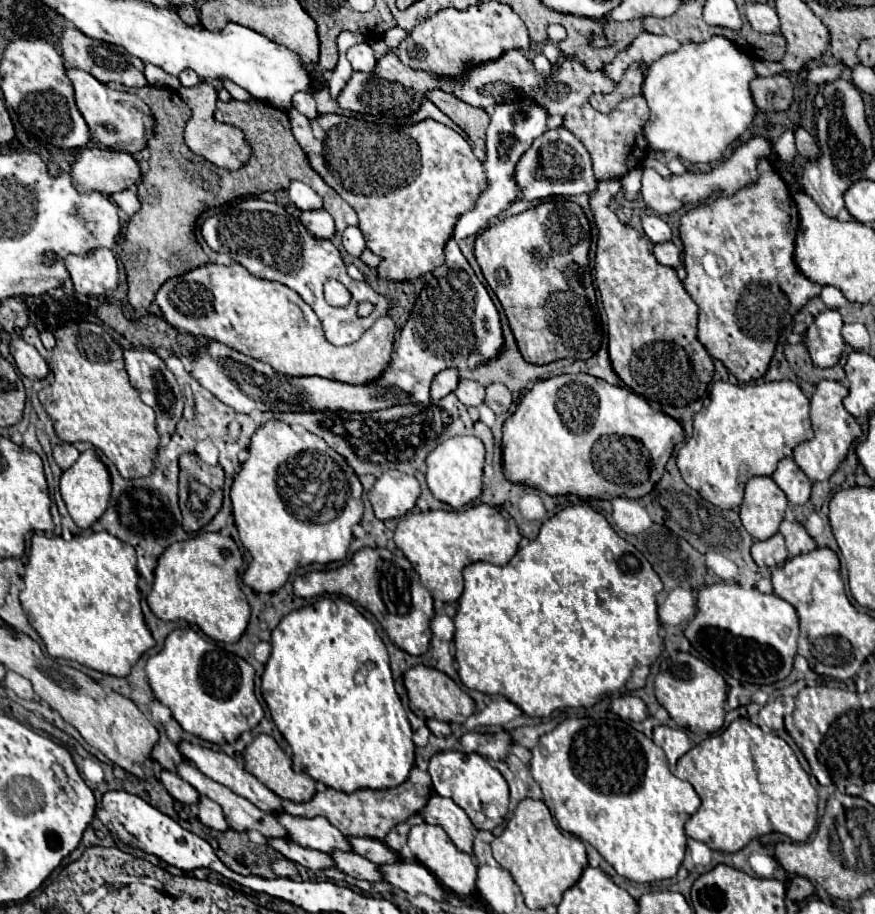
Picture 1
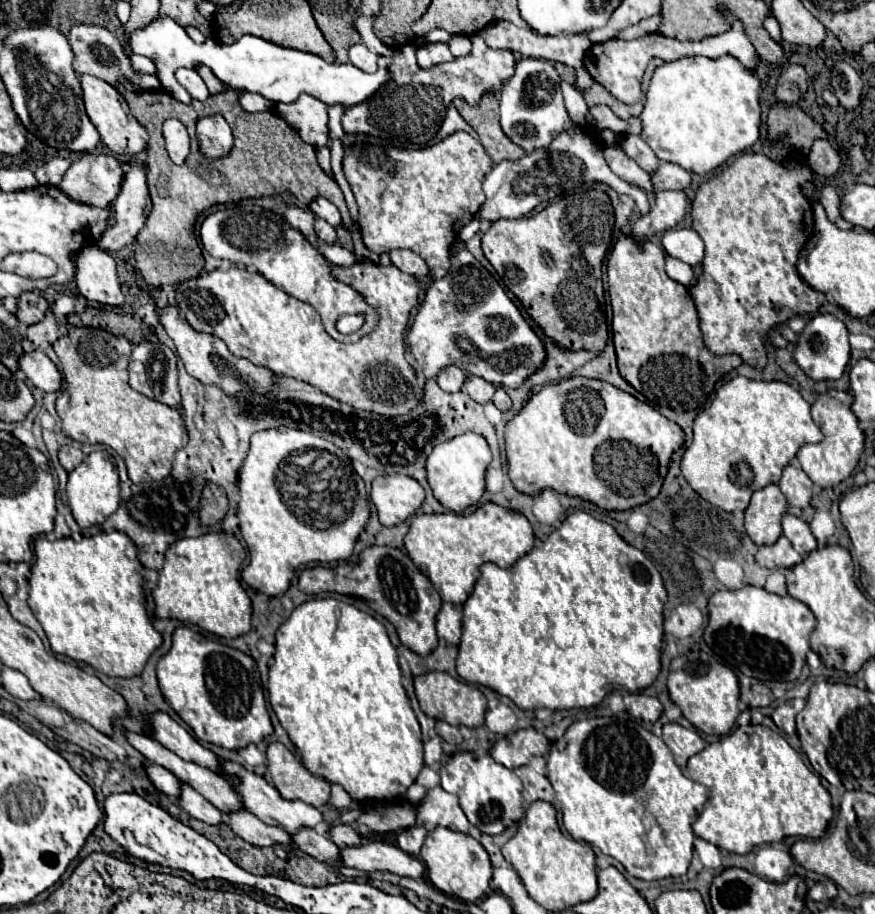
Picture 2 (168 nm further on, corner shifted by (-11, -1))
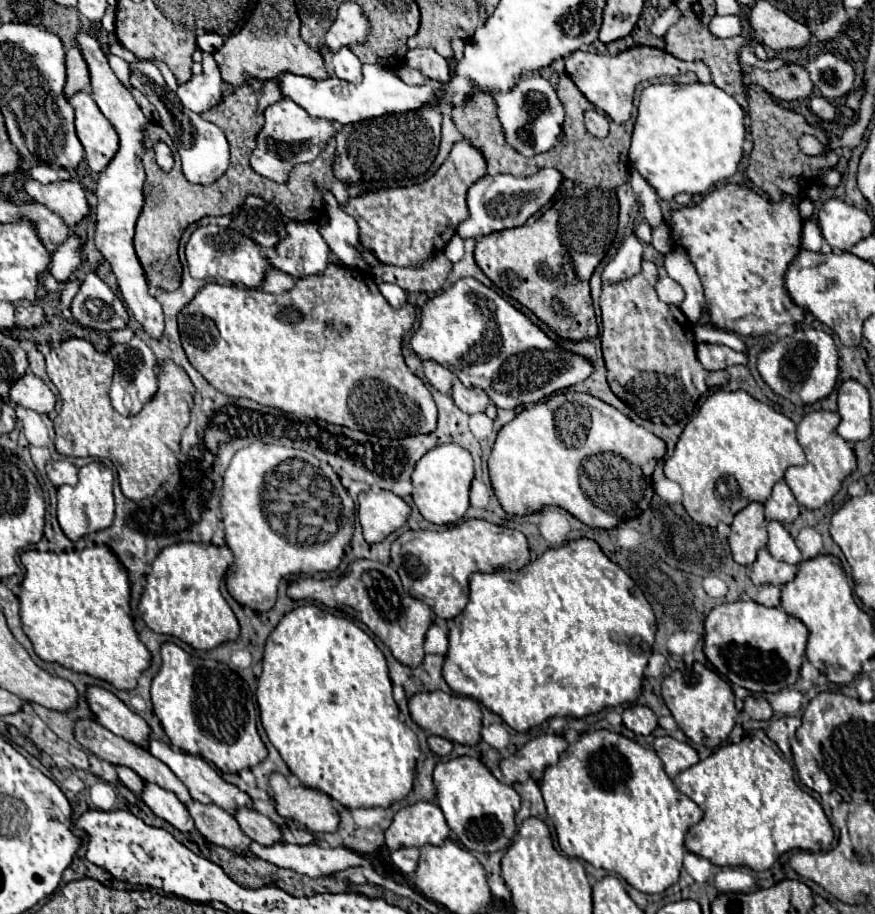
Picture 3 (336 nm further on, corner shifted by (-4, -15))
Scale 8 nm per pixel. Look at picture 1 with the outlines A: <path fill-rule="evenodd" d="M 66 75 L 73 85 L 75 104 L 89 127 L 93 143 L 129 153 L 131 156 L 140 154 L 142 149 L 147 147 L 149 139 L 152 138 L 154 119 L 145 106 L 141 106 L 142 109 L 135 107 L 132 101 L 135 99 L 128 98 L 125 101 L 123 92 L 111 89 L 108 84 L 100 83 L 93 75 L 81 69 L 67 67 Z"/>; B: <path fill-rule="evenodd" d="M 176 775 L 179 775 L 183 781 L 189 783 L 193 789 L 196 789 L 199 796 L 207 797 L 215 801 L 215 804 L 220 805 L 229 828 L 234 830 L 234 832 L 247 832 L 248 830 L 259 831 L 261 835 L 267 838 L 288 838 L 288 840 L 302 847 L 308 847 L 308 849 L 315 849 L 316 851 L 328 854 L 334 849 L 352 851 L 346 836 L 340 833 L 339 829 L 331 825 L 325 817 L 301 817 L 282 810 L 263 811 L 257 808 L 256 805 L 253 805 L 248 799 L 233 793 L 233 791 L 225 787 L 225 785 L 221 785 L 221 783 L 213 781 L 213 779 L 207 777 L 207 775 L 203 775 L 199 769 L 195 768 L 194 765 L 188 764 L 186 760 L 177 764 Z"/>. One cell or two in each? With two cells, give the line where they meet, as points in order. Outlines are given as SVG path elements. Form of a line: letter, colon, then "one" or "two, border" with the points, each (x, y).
A: one
B: two, border (271, 811), (270, 813), (287, 837)

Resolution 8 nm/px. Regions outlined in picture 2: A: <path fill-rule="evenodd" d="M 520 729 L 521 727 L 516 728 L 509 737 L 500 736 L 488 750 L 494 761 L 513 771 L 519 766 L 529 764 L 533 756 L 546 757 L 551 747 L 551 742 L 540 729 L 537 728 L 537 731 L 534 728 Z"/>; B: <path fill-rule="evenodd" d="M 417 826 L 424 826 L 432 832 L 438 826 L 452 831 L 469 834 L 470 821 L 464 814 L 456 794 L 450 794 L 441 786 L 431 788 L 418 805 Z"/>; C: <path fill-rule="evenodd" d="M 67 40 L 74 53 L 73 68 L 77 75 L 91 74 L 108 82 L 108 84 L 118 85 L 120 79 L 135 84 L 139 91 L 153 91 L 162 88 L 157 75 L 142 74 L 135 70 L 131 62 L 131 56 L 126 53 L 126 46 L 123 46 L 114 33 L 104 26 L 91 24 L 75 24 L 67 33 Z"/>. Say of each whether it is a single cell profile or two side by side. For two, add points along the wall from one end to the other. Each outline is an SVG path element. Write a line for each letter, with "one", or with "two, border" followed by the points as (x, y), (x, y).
A: one
B: one
C: one

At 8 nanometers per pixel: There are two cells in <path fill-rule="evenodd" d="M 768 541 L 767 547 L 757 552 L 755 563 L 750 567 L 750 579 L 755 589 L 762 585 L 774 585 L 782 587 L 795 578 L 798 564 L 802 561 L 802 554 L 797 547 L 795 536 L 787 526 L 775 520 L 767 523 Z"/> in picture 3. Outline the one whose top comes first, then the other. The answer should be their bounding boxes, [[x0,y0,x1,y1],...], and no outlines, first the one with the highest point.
[[767,520,802,565],[749,547,798,589]]

